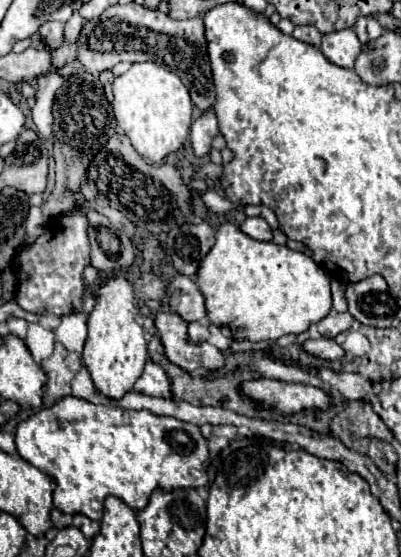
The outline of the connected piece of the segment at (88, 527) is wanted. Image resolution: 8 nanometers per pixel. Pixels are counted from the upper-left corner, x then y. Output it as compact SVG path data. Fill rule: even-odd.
M76 514L72 524L74 524L74 526L76 526L88 540L92 540L92 538L96 536L96 530L100 530L100 524L94 522L94 520L90 520L90 518L84 516L84 514Z

